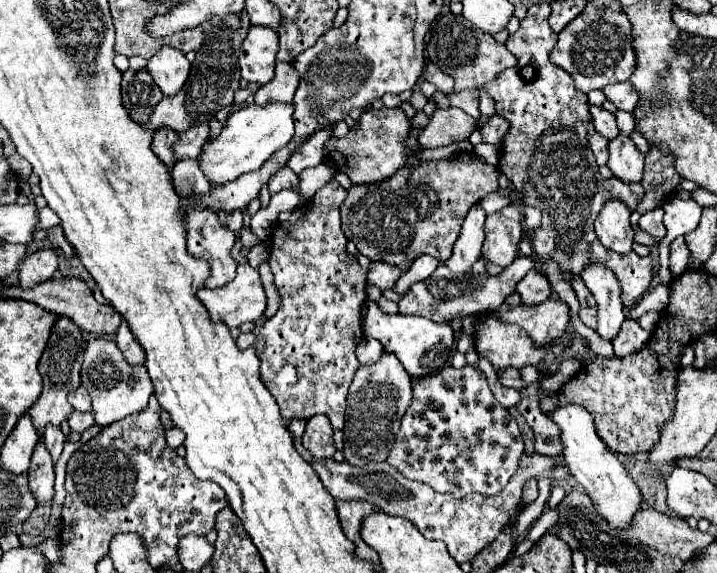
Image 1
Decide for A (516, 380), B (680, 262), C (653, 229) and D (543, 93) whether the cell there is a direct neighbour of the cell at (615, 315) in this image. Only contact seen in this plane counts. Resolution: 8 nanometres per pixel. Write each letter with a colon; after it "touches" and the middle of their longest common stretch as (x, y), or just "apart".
A: apart
B: apart
C: apart
D: touches (615, 277)

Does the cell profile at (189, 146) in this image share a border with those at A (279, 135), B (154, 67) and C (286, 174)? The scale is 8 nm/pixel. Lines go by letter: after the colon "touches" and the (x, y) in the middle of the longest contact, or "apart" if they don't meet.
A: touches (200, 147)
B: apart
C: apart

